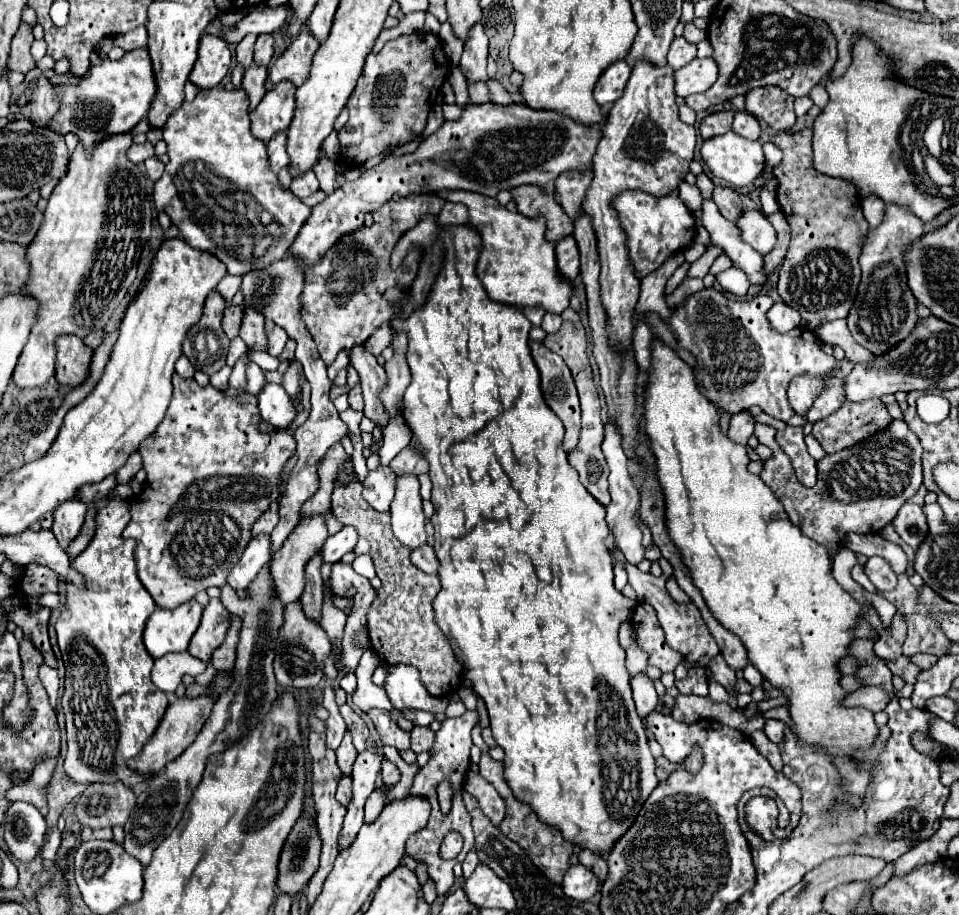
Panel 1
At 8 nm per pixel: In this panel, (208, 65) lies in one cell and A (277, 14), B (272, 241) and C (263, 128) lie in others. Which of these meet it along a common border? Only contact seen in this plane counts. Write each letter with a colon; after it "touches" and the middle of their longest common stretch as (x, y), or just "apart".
A: touches (224, 39)
B: touches (211, 87)
C: apart

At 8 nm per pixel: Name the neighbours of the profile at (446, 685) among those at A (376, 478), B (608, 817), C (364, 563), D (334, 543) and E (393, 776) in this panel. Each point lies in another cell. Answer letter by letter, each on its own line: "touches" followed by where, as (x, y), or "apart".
A: touches (368, 503)
B: touches (443, 630)
C: touches (371, 559)
D: touches (357, 533)
E: apart

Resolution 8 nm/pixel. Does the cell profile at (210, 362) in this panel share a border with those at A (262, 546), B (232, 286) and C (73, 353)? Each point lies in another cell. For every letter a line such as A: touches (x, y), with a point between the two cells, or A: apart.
A: apart
B: touches (221, 296)
C: apart

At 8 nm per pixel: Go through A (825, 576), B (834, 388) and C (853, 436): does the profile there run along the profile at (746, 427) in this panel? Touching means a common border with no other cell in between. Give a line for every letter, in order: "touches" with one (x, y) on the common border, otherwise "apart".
A: touches (735, 441)
B: apart
C: apart

